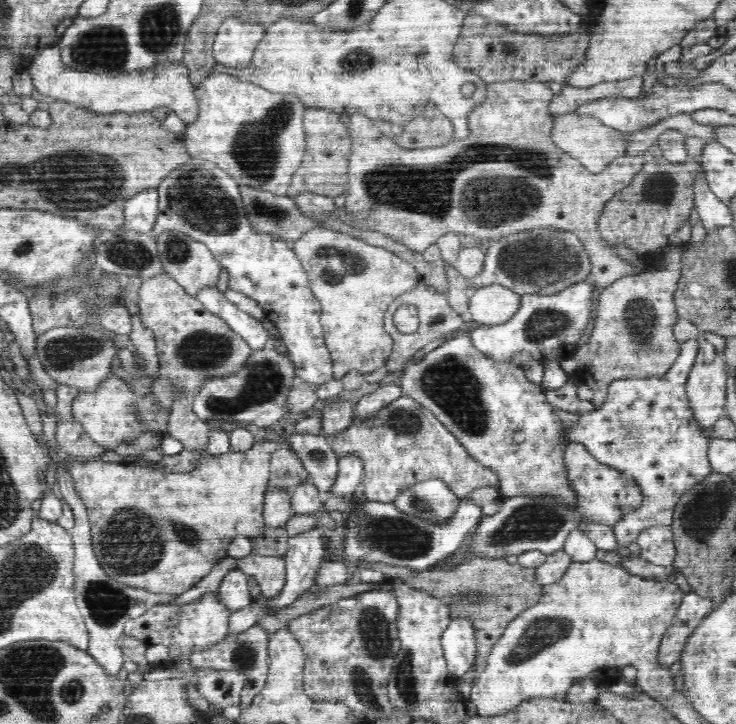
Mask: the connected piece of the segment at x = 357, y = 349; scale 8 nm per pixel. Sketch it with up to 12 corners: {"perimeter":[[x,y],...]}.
{"perimeter":[[324,227],[291,245],[322,303],[333,378],[384,366],[397,296],[422,281]]}

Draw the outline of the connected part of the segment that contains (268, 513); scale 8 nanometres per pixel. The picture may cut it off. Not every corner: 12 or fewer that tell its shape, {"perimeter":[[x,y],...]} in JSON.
{"perimeter":[[267,489],[263,516],[266,527],[285,527],[294,514],[292,493]]}

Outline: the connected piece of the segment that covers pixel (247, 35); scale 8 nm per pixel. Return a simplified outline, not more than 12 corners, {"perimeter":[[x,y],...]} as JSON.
{"perimeter":[[228,18],[214,59],[246,70],[265,32],[260,23]]}

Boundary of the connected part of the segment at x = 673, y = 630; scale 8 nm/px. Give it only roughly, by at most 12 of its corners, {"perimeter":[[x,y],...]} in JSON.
{"perimeter":[[674,622],[664,634],[658,662],[676,667],[694,628]]}

